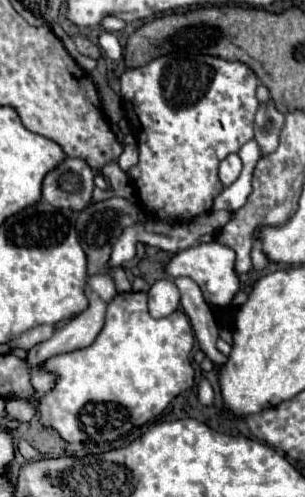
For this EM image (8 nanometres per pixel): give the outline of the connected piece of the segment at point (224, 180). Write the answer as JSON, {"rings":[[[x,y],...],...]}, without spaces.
{"rings":[[[229,154],[219,166],[219,180],[221,180],[221,184],[227,188],[229,184],[233,184],[237,180],[239,172],[241,172],[241,158],[237,154]]]}

